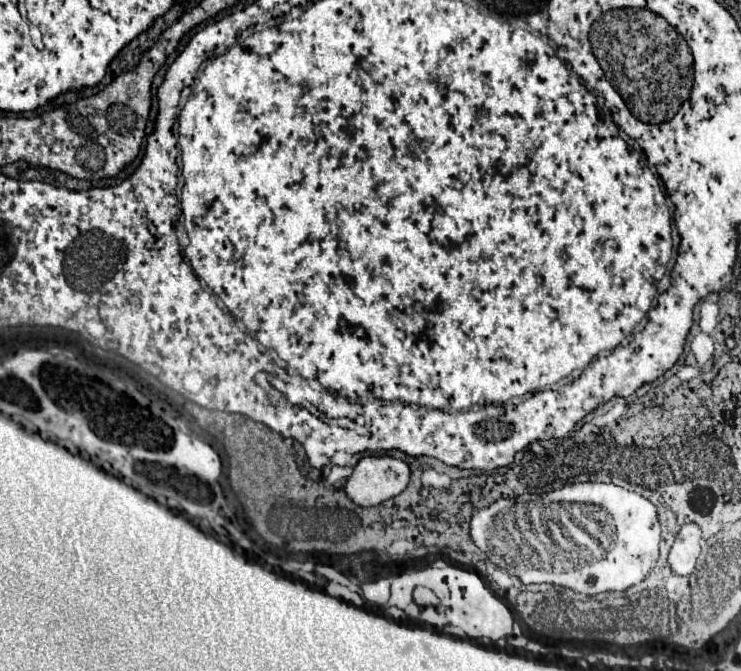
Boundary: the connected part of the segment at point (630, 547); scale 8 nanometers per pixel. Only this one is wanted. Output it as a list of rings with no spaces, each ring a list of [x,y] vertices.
[[[584,482],[542,496],[524,494],[514,500],[496,500],[472,518],[470,536],[496,566],[508,570],[510,564],[512,574],[524,584],[548,582],[592,596],[606,590],[626,590],[650,574],[658,560],[660,524],[654,504],[644,496],[614,484]]]

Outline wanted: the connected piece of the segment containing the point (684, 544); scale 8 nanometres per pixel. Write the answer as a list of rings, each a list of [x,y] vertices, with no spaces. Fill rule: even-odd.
[[[684,524],[680,528],[668,554],[668,564],[676,574],[688,576],[694,572],[696,560],[700,556],[700,542],[702,530],[696,524]]]

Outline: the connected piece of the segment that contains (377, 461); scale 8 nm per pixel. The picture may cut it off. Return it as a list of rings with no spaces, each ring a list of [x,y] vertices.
[[[366,456],[354,466],[354,474],[346,482],[346,494],[358,506],[378,506],[384,500],[398,496],[410,482],[410,468],[406,462],[390,456]]]

